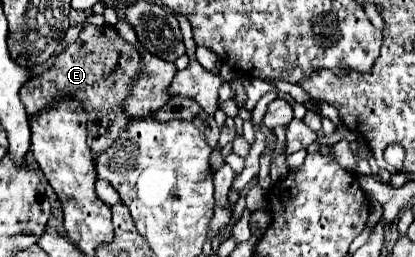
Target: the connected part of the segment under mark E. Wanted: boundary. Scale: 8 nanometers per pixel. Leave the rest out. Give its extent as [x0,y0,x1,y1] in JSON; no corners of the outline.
[19,24,141,154]

